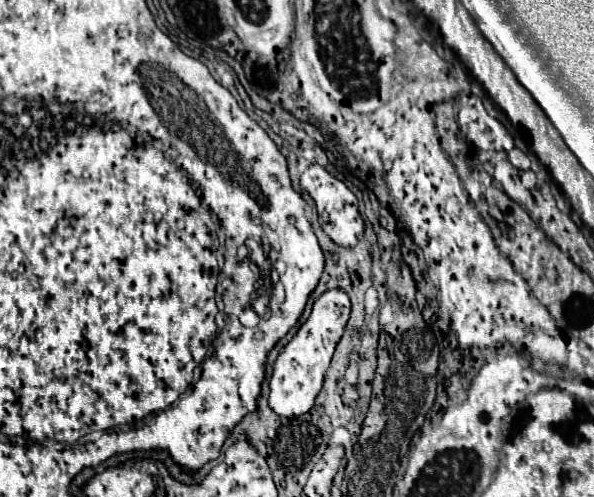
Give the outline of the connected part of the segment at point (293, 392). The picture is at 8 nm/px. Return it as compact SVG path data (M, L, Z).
M326 290L314 302L310 318L300 326L290 344L280 352L270 378L270 408L286 418L306 414L322 388L324 374L330 366L334 348L344 334L350 314L350 298L344 290Z

